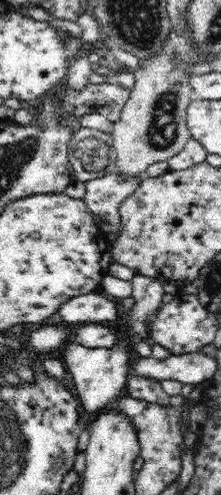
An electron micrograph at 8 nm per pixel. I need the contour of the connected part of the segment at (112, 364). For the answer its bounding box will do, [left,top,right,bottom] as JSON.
[65,342,136,416]

